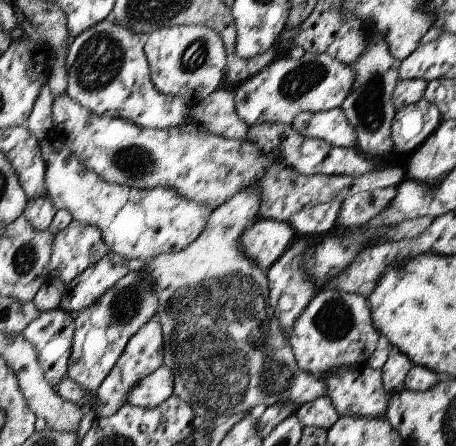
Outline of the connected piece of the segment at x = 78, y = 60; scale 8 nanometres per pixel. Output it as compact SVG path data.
M99 22L80 33L69 44L66 52L66 76L68 88L65 94L99 117L129 120L140 128L164 130L182 125L189 118L190 104L182 96L162 94L152 84L147 56L144 54L145 36L130 32L130 26L118 22Z

